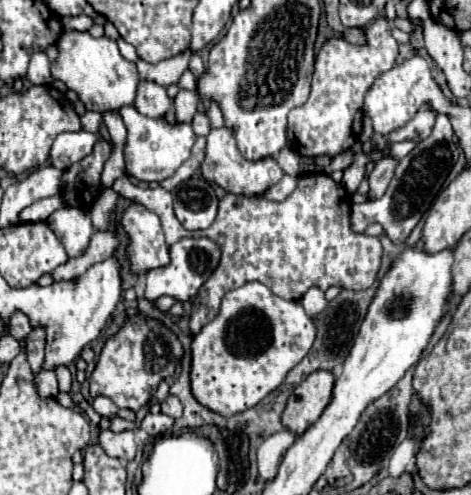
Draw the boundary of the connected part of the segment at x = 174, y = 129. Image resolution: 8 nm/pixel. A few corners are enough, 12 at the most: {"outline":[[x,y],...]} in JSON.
{"outline":[[120,115],[126,173],[162,183],[190,157],[190,123]]}

